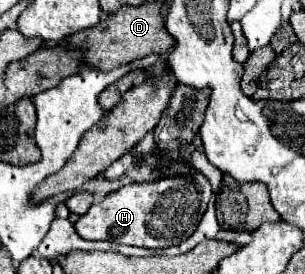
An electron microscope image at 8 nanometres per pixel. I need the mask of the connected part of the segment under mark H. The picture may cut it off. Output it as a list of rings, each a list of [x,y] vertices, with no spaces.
[[[201,173],[163,177],[151,183],[133,183],[109,193],[103,201],[93,203],[91,209],[75,223],[77,233],[89,241],[115,241],[137,247],[171,247],[171,241],[187,237],[187,227],[195,227],[195,215],[203,215],[211,199],[211,185]]]

